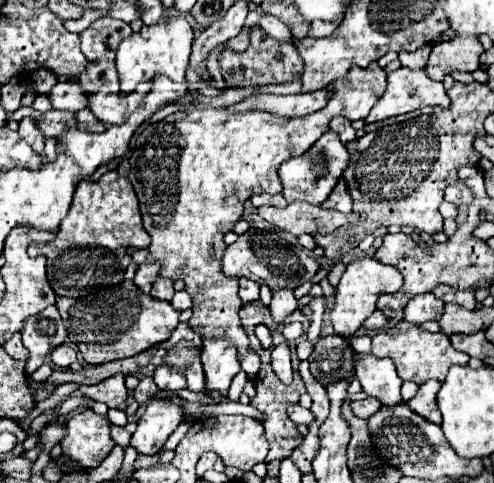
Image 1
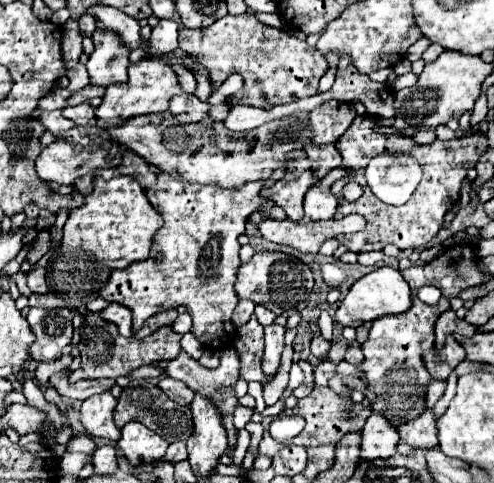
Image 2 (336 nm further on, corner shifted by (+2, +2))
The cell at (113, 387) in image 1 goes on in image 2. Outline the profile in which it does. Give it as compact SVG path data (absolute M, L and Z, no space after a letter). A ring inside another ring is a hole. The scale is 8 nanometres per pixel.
M111 392L95 394L93 398L81 404L79 420L91 436L119 440L119 428L113 424L115 404L117 400L111 396Z

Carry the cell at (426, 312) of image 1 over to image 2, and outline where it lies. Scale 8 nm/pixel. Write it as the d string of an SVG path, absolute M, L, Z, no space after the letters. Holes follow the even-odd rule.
M453 336L447 338L443 350L425 352L425 358L423 358L425 368L429 370L431 378L433 380L443 380L443 382L447 382L447 378L451 376L451 372L463 360L465 360L465 350L461 348L461 344L455 342Z

